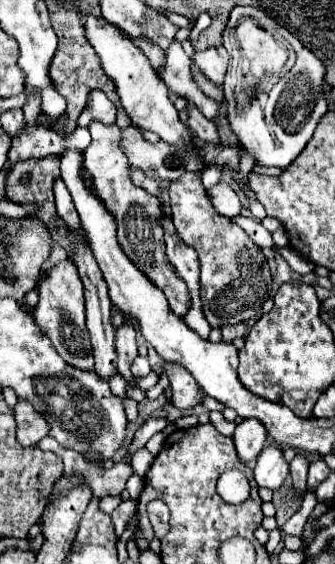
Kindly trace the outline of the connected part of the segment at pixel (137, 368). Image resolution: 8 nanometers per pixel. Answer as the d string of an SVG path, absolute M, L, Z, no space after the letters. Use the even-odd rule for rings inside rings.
M135 357L135 361L131 363L131 373L133 377L145 377L147 373L151 373L149 361L145 357Z

